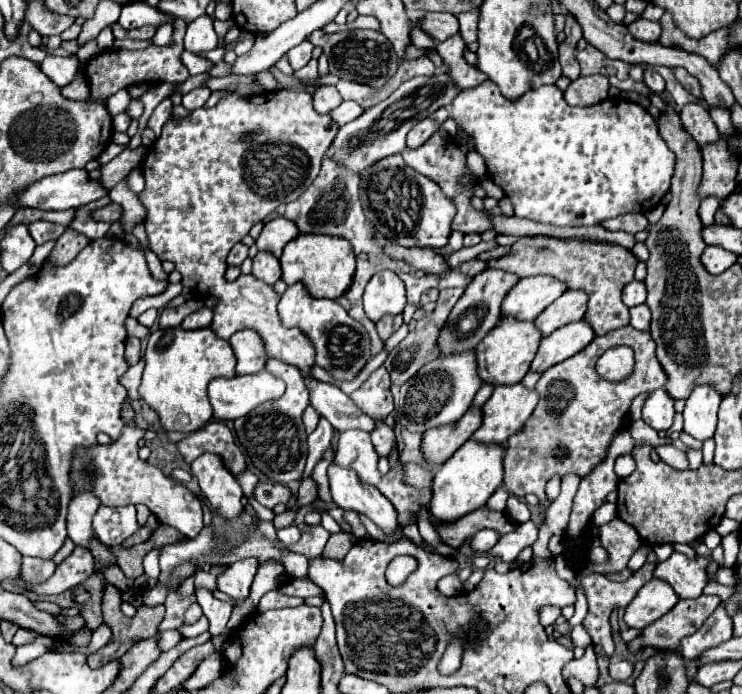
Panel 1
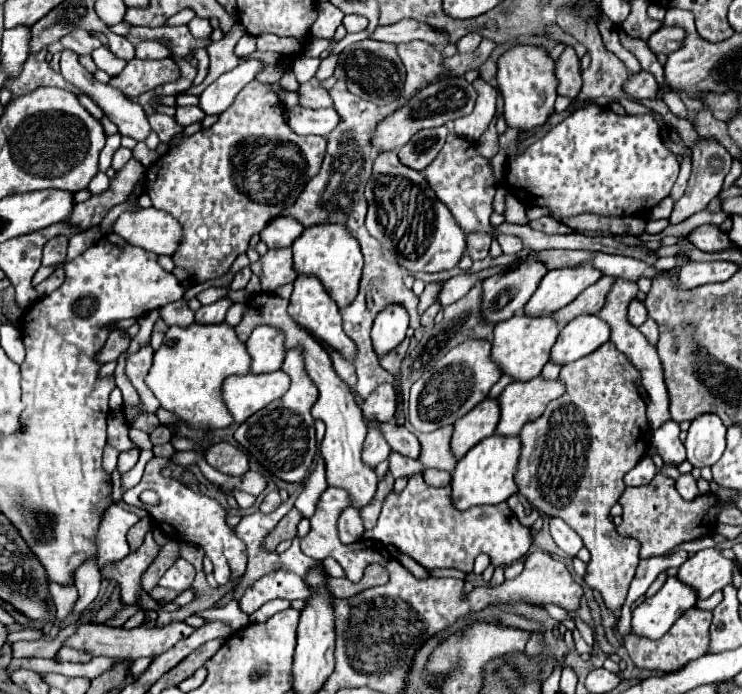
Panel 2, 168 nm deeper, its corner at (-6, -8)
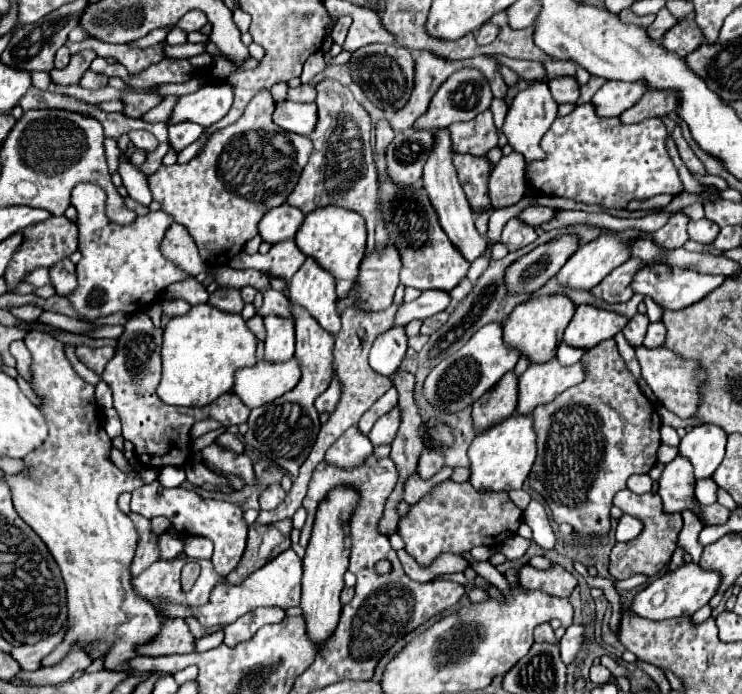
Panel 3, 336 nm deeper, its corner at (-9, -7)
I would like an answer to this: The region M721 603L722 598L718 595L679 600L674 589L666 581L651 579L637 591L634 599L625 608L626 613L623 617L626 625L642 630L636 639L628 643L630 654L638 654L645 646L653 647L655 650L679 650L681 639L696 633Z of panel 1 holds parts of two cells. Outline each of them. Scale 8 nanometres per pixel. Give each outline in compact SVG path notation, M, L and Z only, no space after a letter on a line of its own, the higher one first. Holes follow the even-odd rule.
M653 578L637 591L634 599L626 606L624 621L630 628L644 630L666 615L678 600L678 595L666 581Z
M718 595L700 596L697 599L681 599L678 603L655 623L648 625L642 630L641 634L631 640L629 644L630 654L638 654L641 648L645 646L653 647L655 650L679 650L681 639L693 635L699 627L702 627L706 620L712 616L713 611L721 605L722 598Z

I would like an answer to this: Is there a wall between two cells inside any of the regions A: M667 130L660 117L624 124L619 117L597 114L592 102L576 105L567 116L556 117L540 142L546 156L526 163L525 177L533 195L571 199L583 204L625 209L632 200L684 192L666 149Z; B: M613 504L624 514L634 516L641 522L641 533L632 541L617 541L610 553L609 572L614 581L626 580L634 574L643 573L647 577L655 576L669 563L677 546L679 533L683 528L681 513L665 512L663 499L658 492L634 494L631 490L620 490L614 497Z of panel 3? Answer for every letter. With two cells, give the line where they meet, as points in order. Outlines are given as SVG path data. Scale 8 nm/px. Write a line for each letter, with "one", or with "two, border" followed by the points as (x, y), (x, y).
A: one
B: one

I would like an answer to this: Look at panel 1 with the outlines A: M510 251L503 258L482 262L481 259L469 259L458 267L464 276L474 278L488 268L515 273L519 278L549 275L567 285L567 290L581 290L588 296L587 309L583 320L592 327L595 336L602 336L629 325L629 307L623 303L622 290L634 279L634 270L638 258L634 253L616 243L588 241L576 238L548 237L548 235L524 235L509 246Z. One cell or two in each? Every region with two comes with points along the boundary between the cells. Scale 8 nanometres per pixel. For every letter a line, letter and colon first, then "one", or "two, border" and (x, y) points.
A: one

